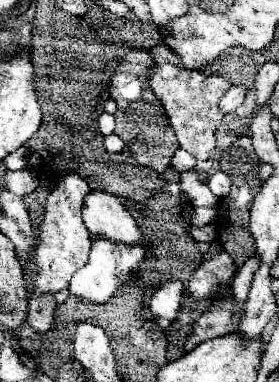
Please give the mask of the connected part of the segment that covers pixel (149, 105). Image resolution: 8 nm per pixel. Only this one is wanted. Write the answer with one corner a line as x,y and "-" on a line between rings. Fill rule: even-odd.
113,73
109,83
109,95
117,101
115,111
115,135
119,135
133,159
137,159
139,165
151,167
155,171
165,171
169,167
169,161
173,157
173,151
179,149
177,139
173,137
173,127
169,125
169,117
165,117
165,109
161,109
161,103
149,93
149,85
143,83
143,73
137,73
133,77
117,77

